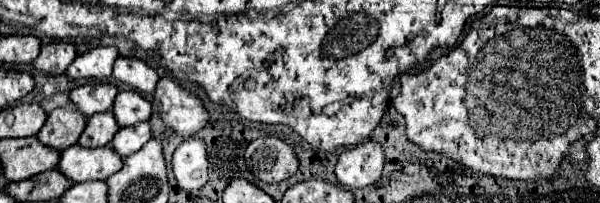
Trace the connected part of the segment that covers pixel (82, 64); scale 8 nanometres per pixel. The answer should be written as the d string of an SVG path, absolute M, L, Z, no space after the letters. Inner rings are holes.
M96 47L78 55L68 67L68 75L72 79L106 79L112 75L112 65L116 59L116 47Z

